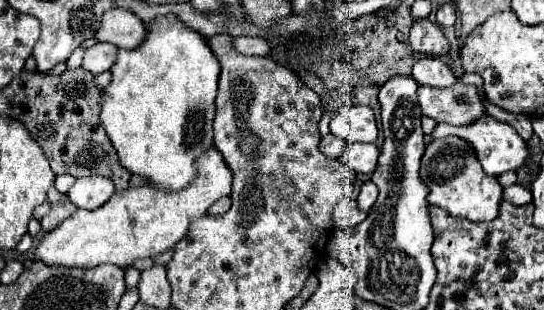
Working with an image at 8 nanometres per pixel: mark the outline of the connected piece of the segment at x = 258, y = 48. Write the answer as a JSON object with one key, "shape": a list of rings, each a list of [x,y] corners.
{"shape":[[[242,36],[242,38],[236,38],[234,46],[238,48],[238,52],[242,52],[246,56],[268,56],[268,52],[270,52],[268,40],[264,40],[264,38]]]}

